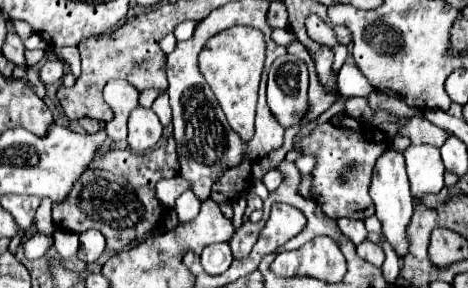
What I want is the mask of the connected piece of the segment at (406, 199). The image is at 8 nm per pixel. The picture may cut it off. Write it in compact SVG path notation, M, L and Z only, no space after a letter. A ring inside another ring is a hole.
M388 149L374 167L374 175L372 175L372 185L370 185L370 197L376 205L376 217L382 223L382 235L386 237L386 241L392 245L394 253L398 255L398 259L406 257L408 253L408 225L410 225L410 217L414 213L414 197L410 191L410 183L406 177L406 167L404 167L404 157L400 151L396 149Z

